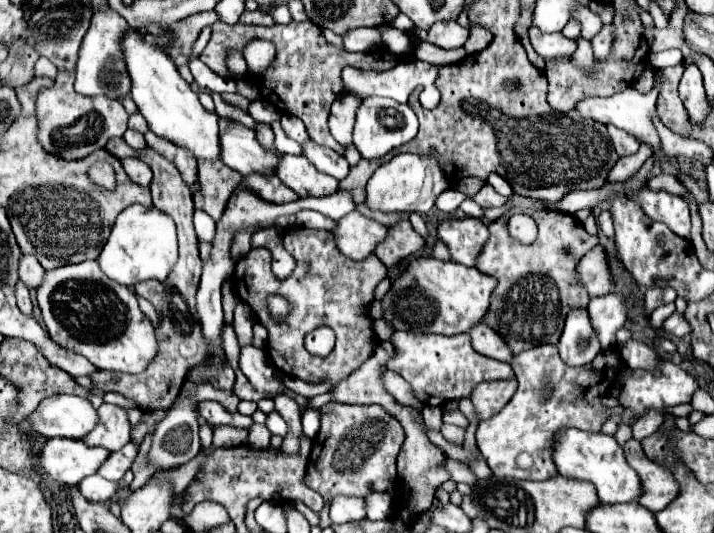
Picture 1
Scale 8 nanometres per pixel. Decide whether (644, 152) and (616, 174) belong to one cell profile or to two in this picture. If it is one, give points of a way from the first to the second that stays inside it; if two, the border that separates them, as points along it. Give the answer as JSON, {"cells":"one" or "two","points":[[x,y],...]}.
{"cells":"one","points":[[630,167]]}

